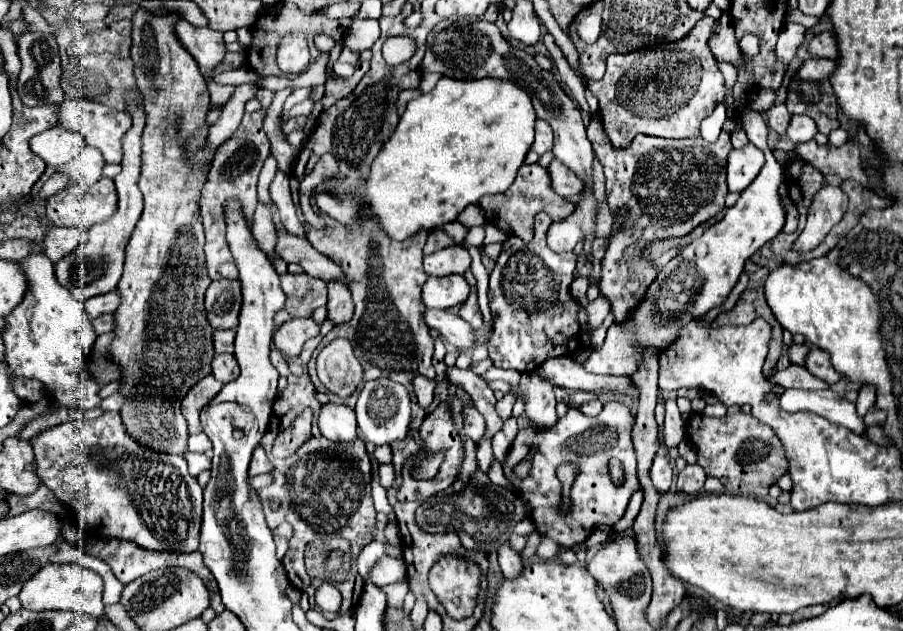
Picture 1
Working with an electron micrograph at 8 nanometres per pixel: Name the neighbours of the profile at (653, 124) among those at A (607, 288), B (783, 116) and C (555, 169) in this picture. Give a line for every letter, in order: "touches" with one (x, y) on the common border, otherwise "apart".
A: touches (636, 135)
B: apart
C: apart

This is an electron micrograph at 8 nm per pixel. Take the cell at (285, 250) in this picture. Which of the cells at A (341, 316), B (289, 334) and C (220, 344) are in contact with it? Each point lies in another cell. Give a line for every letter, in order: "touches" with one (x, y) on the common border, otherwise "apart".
A: touches (338, 279)
B: apart
C: apart

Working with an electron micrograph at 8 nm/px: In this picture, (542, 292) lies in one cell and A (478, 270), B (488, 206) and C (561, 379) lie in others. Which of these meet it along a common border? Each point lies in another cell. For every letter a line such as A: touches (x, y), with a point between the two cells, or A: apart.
A: touches (488, 299)
B: touches (532, 227)
C: touches (551, 358)

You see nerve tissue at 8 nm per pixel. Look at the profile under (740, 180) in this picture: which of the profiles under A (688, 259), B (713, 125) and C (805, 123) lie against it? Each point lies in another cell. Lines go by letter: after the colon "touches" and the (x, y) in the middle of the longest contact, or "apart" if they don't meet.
A: touches (760, 169)
B: apart
C: apart

